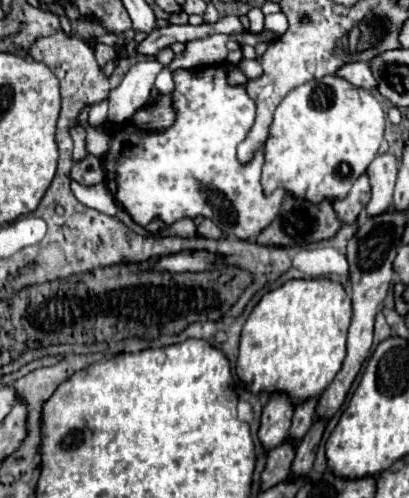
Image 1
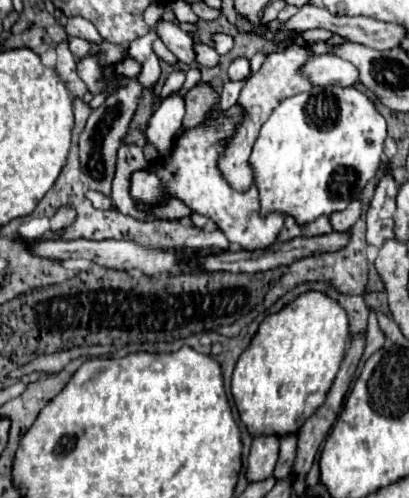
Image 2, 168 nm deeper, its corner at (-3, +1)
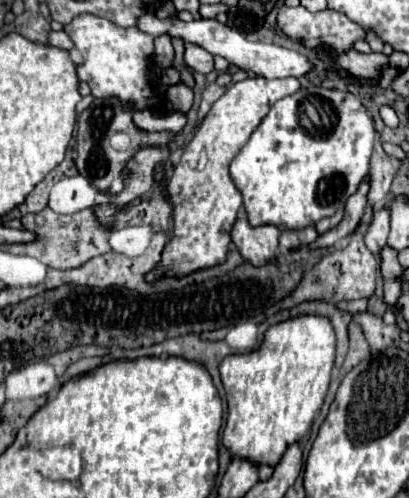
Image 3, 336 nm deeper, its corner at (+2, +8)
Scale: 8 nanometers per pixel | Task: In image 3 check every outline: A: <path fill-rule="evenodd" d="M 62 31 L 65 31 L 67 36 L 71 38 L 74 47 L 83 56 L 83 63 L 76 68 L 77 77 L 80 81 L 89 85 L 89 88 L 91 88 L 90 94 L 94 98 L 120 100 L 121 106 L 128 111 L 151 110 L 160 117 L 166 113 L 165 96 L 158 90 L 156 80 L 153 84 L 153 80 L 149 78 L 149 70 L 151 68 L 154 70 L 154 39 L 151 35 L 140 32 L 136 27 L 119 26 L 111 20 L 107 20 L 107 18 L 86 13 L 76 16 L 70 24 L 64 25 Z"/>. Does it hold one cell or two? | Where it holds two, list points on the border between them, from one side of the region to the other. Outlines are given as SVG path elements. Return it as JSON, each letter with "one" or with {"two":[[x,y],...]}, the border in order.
{"A":"one"}

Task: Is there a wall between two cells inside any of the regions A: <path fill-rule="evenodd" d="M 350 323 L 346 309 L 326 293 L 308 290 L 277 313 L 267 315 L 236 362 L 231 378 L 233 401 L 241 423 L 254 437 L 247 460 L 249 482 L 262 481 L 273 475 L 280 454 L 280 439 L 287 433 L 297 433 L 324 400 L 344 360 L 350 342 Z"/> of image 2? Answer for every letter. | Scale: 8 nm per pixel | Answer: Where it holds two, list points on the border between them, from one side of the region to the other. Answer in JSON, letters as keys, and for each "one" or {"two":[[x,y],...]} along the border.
{"A":{"two":[[253,436],[258,434],[276,434],[280,438]]}}

